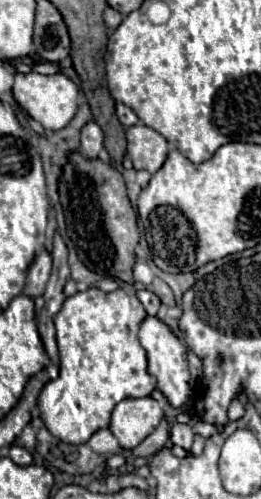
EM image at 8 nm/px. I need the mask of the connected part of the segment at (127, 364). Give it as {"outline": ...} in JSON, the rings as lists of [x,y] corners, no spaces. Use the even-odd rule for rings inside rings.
{"outline":[[[96,287],[80,291],[68,297],[54,317],[56,341],[60,351],[60,375],[48,381],[38,397],[38,409],[48,431],[62,439],[64,443],[86,443],[98,429],[110,425],[110,413],[114,405],[122,399],[148,397],[156,389],[156,379],[146,373],[146,351],[138,343],[138,329],[146,319],[146,309],[136,295],[128,295],[122,289],[112,293],[102,293]]]}

